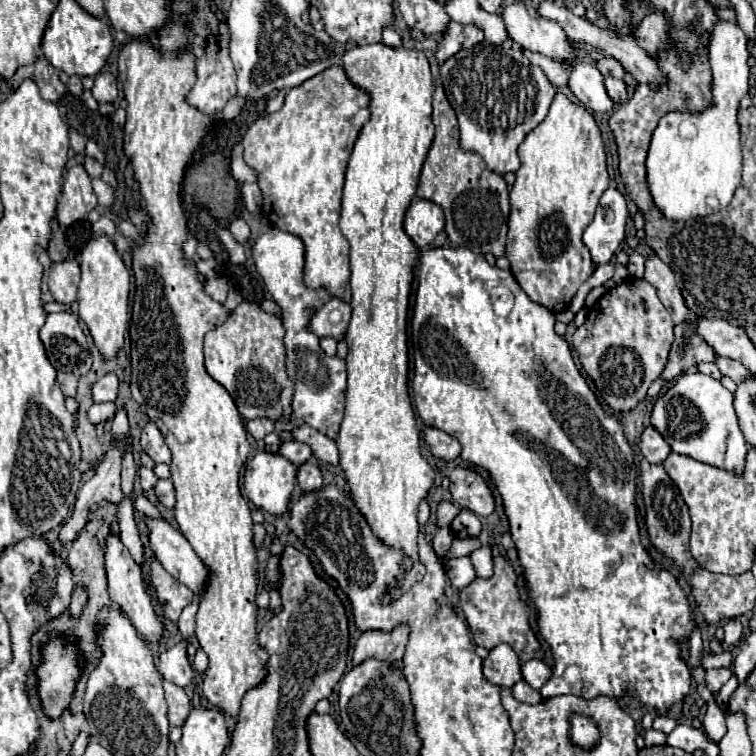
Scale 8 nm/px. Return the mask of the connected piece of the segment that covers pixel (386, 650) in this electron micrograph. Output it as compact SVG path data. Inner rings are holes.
M398 626L392 632L364 632L352 654L352 664L358 666L368 658L378 658L382 662L400 662L406 642L408 642L408 626Z

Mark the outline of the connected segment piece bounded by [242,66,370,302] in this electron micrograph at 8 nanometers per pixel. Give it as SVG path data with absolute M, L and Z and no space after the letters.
M332 66L322 74L306 80L302 86L292 88L286 94L280 112L258 118L244 136L244 160L258 174L258 186L262 190L262 214L280 230L298 236L304 242L304 284L312 290L328 290L332 296L350 302L350 258L348 240L338 228L340 200L346 166L354 148L354 142L362 126L370 120L370 98L360 88L352 86L340 66Z

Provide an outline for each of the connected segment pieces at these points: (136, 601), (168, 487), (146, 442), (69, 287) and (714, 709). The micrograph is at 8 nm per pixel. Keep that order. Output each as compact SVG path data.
M108 532L106 534L106 542L104 542L104 566L106 566L106 578L108 578L108 594L110 600L116 602L126 616L130 618L130 622L136 626L138 634L150 642L160 640L162 636L162 622L158 620L154 608L152 608L152 600L146 594L144 586L142 586L142 572L140 566L134 562L134 558L130 558L130 550L126 550L126 546L122 546L122 540L118 534Z
M158 480L156 486L154 486L154 492L156 492L156 498L160 504L164 504L166 508L172 508L174 506L174 486L172 486L172 480Z
M148 422L144 428L142 428L142 436L140 436L140 444L144 448L144 452L154 460L154 462L164 462L164 464L170 464L172 460L172 454L160 434L160 430L156 428L156 424Z
M76 260L54 264L48 276L48 286L54 302L66 304L66 306L72 304L76 300L78 280L80 280L80 266Z
M716 702L708 704L708 712L706 712L706 718L702 722L706 734L710 736L712 742L720 742L722 736L726 734L726 722L724 722L724 712L716 706Z

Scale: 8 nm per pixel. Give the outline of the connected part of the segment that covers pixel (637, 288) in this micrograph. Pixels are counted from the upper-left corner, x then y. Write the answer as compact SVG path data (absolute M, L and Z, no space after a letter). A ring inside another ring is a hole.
M630 278L608 290L596 306L588 310L586 322L574 332L572 346L608 406L626 412L644 400L650 384L662 374L674 340L672 330L674 322L660 302L656 288L644 278Z

